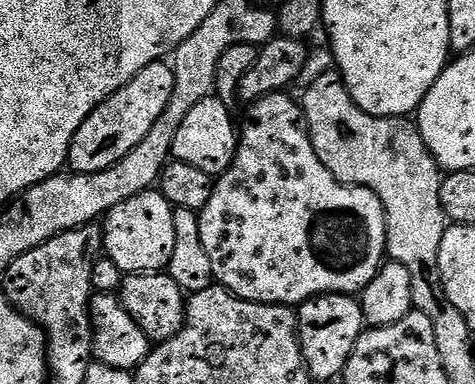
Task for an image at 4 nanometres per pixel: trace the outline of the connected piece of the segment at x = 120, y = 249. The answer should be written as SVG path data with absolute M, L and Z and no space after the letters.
M154 188L143 191L139 196L131 196L131 200L123 200L123 204L111 208L105 215L103 250L122 275L155 274L168 267L176 240L174 209L161 195L160 189Z

